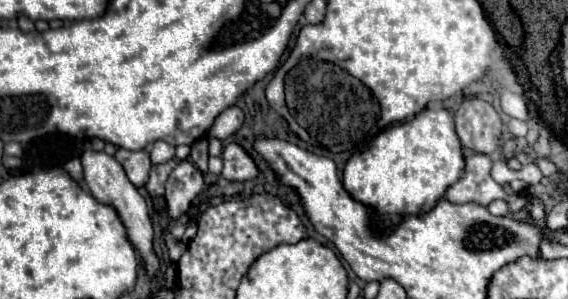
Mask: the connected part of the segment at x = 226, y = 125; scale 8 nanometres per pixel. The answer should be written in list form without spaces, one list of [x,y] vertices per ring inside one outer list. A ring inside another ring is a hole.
[[[230,106],[222,114],[216,116],[212,128],[208,130],[208,136],[218,138],[218,140],[226,140],[228,136],[232,136],[242,126],[242,120],[244,120],[242,110],[238,106]]]

